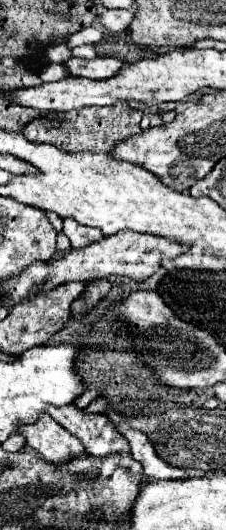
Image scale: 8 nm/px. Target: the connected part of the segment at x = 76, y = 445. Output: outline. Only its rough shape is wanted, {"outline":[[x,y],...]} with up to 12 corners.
{"outline":[[48,413],[22,427],[26,443],[50,463],[84,453]]}

